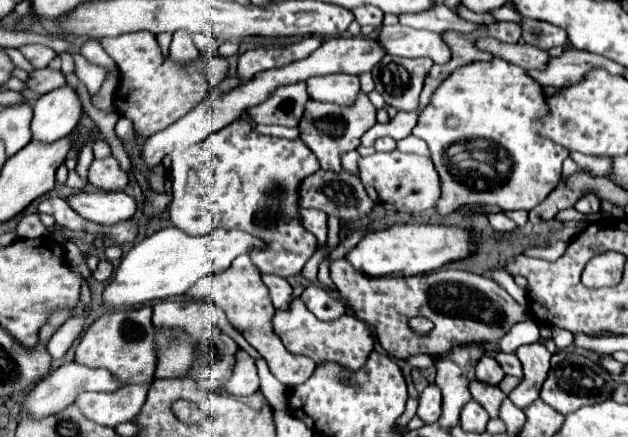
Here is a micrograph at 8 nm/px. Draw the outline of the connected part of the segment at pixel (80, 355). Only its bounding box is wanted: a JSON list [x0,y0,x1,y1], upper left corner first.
[75,306,155,386]

